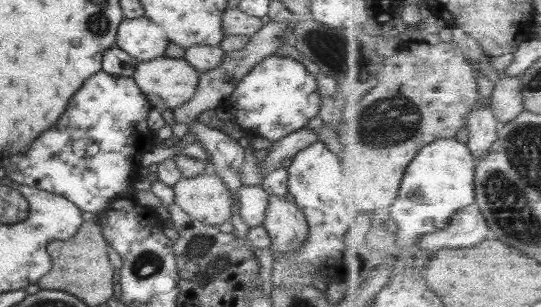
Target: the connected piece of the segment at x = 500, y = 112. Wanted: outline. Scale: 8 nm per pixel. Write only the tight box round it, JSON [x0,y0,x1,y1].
[491,74,525,125]

